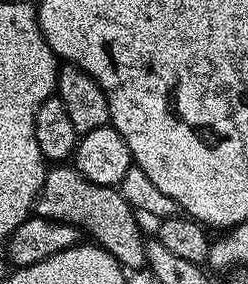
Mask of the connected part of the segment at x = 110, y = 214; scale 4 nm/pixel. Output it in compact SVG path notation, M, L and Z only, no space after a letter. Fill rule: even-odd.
M54 165L44 177L38 199L34 203L33 214L40 219L50 219L54 223L67 223L86 231L97 246L103 247L123 268L146 267L147 236L142 236L139 216L133 207L124 201L118 187L105 187L88 181L73 165ZM138 218L138 219L137 219Z

